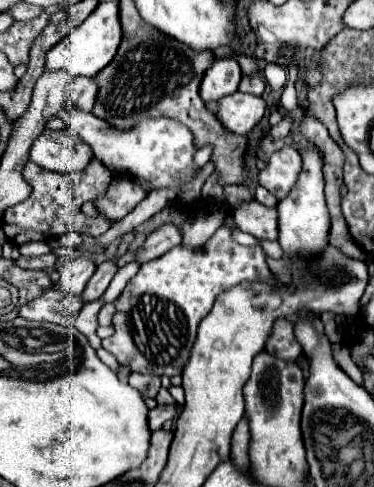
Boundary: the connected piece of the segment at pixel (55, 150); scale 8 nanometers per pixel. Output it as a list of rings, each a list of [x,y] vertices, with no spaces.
[[[45,128],[43,134],[31,146],[31,162],[51,172],[83,172],[83,168],[87,168],[91,160],[93,150],[69,128]]]

